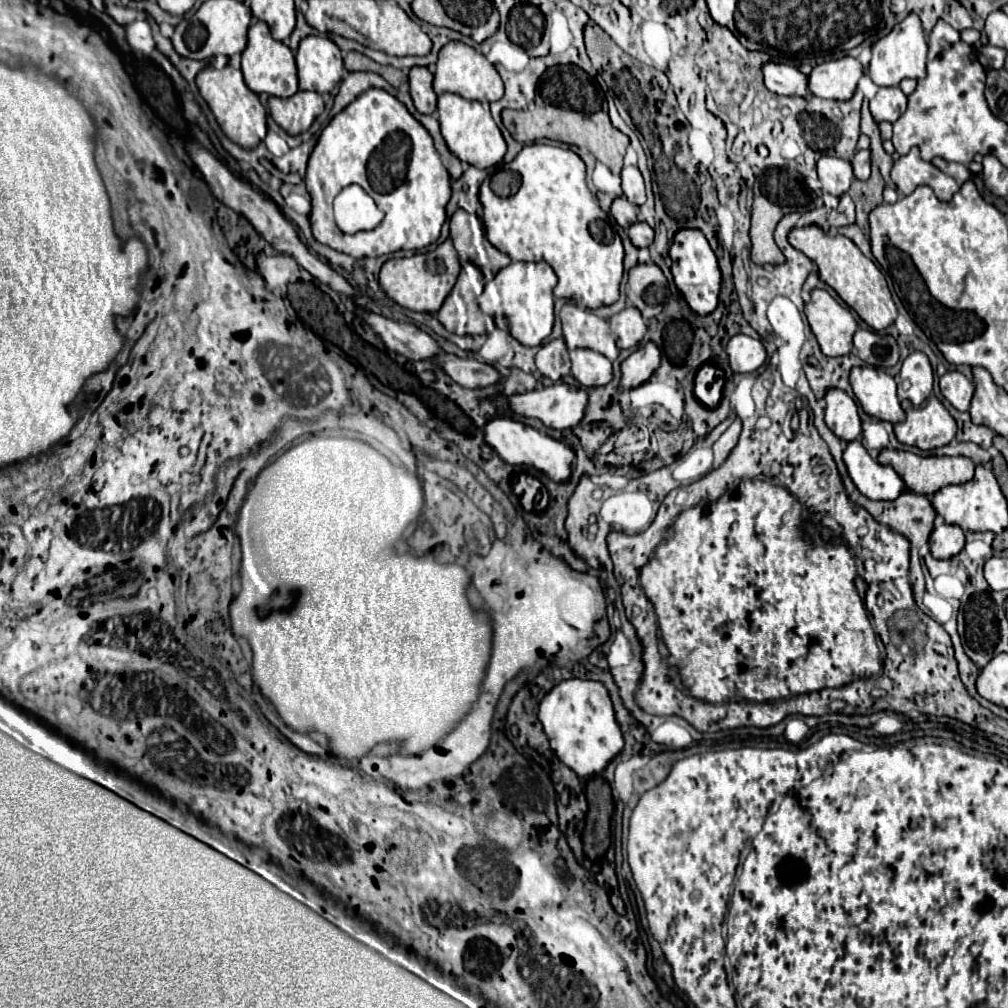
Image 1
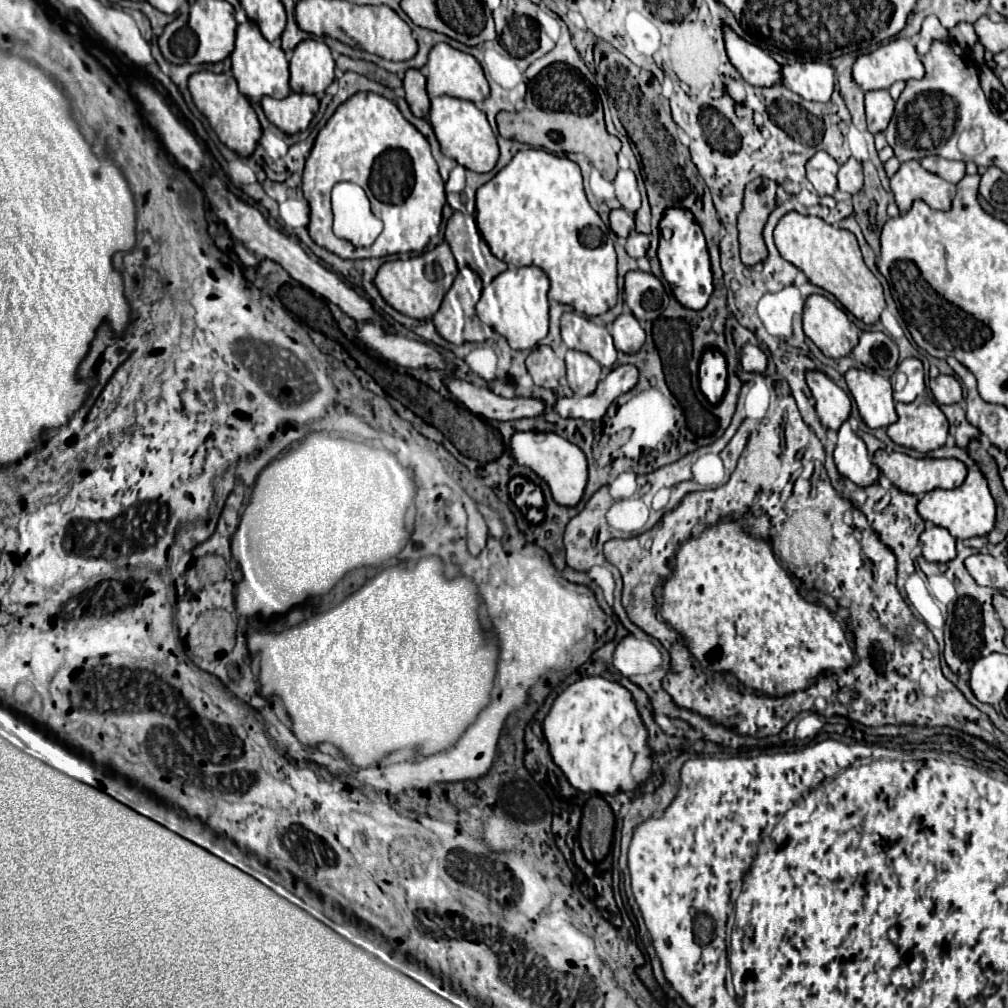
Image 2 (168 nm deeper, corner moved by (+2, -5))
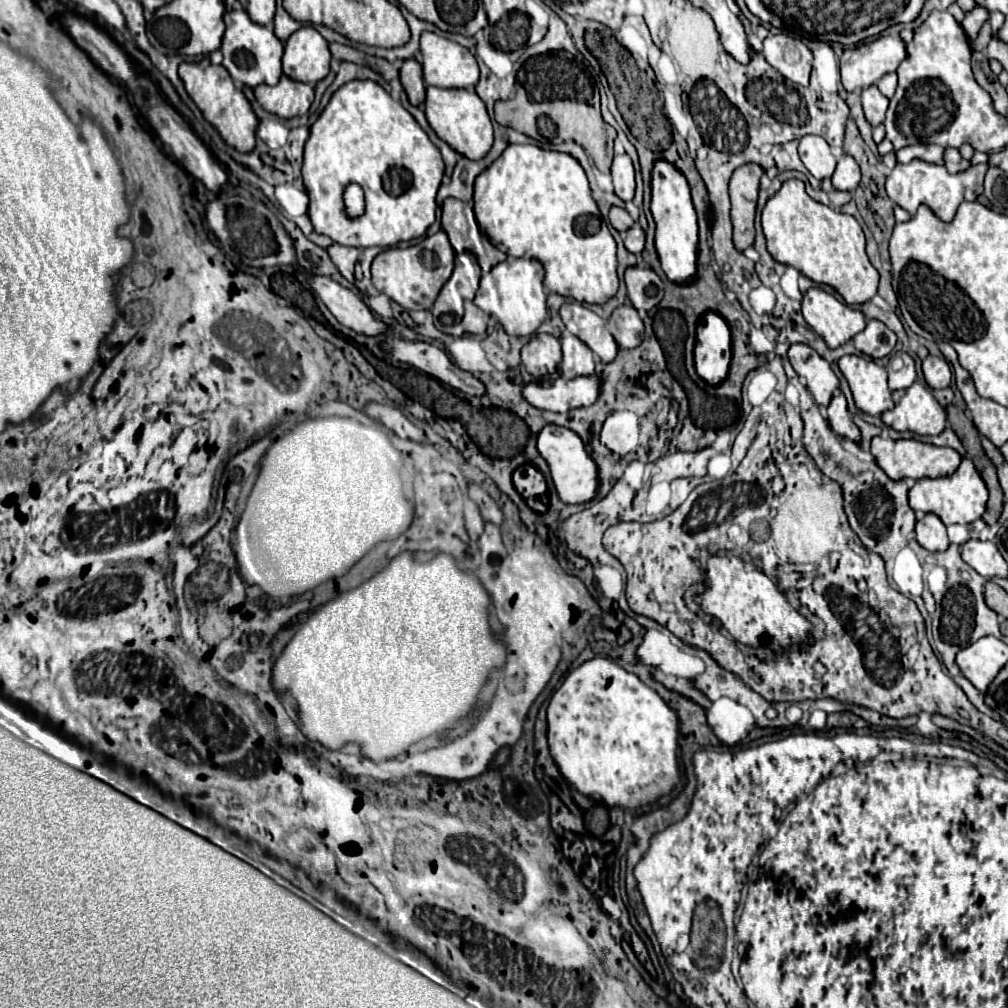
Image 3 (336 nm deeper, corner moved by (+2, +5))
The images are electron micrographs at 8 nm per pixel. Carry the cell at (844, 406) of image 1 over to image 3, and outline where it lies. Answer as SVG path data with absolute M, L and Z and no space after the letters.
M792 344L788 348L788 360L796 374L806 380L806 388L814 400L826 406L826 402L830 402L830 394L838 388L838 378L830 364L808 344Z

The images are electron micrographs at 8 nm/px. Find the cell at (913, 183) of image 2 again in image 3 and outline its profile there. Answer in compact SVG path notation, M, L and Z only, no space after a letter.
M912 160L908 164L896 164L894 170L886 178L886 194L888 198L904 208L908 214L916 214L920 204L926 204L942 222L952 222L956 208L966 200L976 200L983 193L984 174L988 170L988 164L976 164L970 166L970 170L962 170L956 174L950 174L946 166Z

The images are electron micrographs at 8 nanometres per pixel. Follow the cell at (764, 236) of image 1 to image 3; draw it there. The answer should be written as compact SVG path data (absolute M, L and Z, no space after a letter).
M744 164L732 172L730 178L730 218L732 218L732 240L736 250L744 250L754 244L754 214L756 214L756 200L758 200L758 186L760 186L760 176L764 170L758 164Z

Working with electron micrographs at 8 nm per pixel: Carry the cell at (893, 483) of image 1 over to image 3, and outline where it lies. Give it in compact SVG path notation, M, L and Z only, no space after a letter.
M840 390L834 392L830 404L826 406L826 412L828 412L828 422L830 422L830 428L836 432L836 434L842 434L854 442L860 440L860 430L856 428L856 424L850 420L848 416L848 408L846 408L846 398Z

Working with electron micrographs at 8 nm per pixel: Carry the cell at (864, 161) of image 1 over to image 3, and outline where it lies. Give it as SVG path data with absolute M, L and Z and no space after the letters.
M842 156L838 160L838 166L836 166L834 174L832 174L834 188L842 190L842 192L854 192L858 182L860 182L860 168L858 168L858 164L850 156Z

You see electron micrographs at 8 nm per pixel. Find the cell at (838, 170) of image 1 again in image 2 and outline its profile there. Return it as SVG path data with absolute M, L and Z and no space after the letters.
M822 150L816 152L806 164L806 176L820 196L826 196L826 194L832 196L838 190L836 172L838 172L836 160Z

